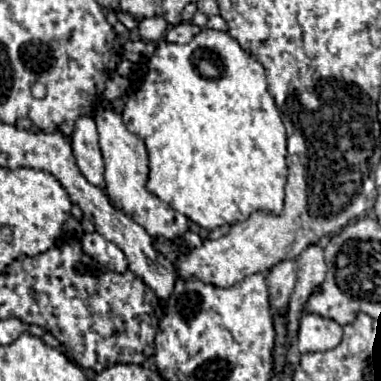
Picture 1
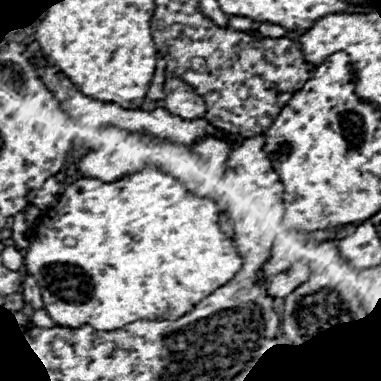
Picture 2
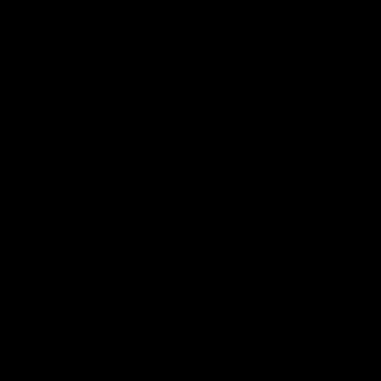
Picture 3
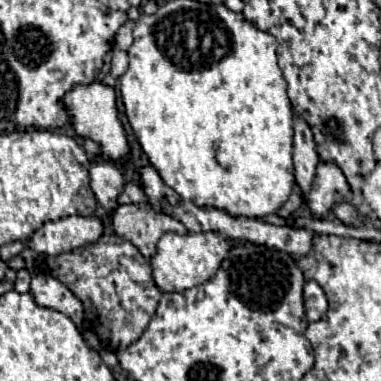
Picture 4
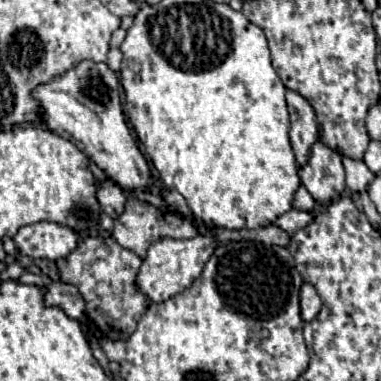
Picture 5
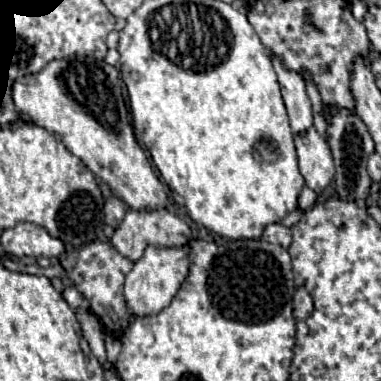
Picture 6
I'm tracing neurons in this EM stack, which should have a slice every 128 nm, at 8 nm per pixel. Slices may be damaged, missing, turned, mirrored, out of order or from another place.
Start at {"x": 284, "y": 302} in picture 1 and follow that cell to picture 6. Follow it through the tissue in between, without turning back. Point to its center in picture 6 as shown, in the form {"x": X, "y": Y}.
{"x": 299, "y": 107}

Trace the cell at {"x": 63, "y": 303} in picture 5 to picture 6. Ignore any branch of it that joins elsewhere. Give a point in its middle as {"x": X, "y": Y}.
{"x": 78, "y": 301}

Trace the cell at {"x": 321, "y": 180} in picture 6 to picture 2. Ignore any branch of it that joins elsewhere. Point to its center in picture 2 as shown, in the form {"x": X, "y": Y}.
{"x": 281, "y": 285}

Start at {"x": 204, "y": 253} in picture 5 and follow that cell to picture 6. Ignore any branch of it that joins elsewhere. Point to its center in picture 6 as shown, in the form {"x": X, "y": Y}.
{"x": 149, "y": 288}

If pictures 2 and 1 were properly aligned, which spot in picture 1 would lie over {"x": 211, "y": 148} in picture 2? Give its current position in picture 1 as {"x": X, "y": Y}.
{"x": 148, "y": 249}

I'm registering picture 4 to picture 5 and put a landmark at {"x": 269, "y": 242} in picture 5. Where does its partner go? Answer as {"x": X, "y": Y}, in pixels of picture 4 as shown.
{"x": 269, "y": 242}

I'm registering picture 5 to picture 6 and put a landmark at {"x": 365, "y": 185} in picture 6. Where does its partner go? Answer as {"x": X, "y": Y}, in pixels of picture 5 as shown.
{"x": 365, "y": 185}

